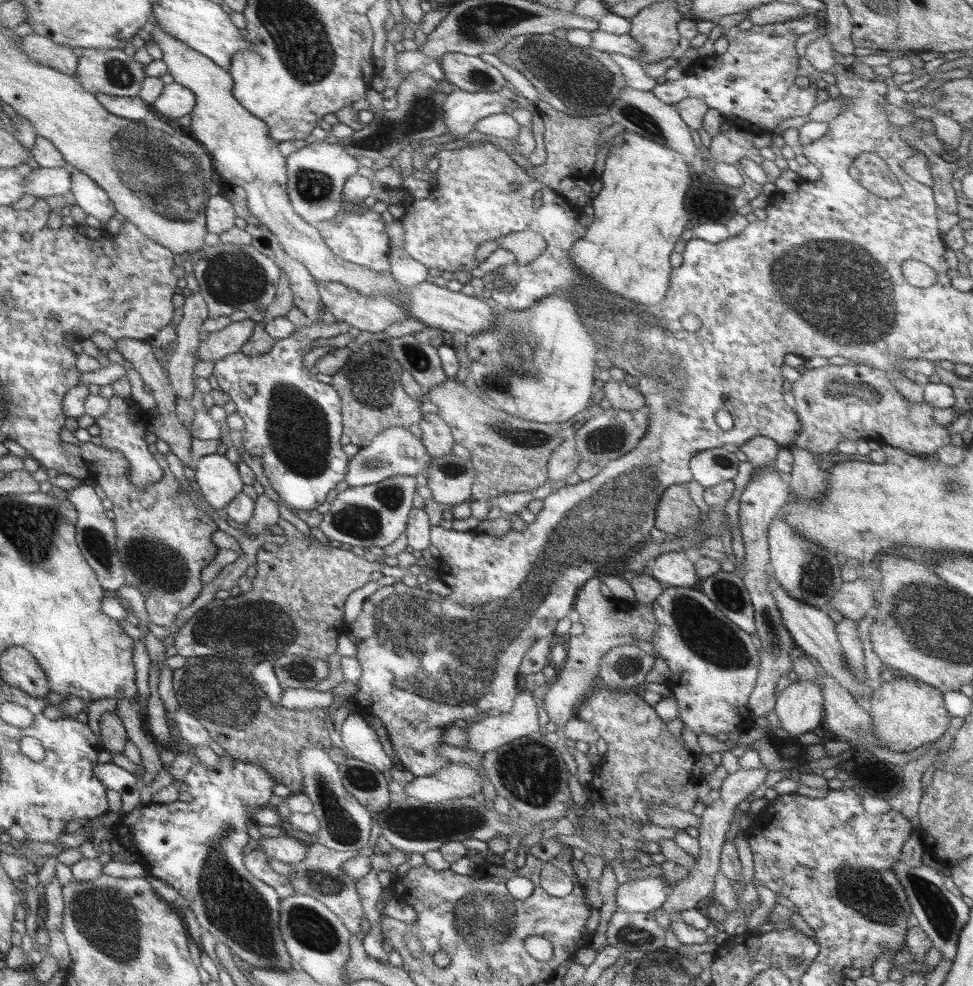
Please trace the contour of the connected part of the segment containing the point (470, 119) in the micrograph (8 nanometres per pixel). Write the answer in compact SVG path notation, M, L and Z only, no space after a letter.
M505 86L497 92L461 92L451 88L451 94L447 94L441 106L447 134L457 140L465 138L477 120L491 114L503 114L513 98L517 98L515 92Z

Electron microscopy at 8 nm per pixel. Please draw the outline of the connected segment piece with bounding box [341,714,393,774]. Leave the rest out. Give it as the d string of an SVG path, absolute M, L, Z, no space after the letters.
M347 714L341 724L341 742L347 756L373 766L381 774L391 772L391 758L385 754L375 730L361 716Z

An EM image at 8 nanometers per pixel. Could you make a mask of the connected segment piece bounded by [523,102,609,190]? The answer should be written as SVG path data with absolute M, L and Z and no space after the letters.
M543 102L535 104L535 112L539 114L539 118L543 120L543 148L545 148L545 162L541 166L533 166L533 168L523 168L525 174L537 182L541 182L543 186L557 190L559 182L563 178L589 178L591 176L591 168L595 162L595 154L597 154L597 136L599 132L603 132L609 126L609 118L601 118L601 116L589 116L589 118L573 118L567 116L563 112L555 112L553 108L545 106Z

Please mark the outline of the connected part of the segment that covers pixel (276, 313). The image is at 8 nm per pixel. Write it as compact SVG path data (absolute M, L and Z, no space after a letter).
M285 274L279 276L279 284L277 284L277 292L275 292L275 298L269 306L263 308L263 318L255 324L251 336L249 336L249 342L245 346L241 346L239 354L247 356L247 358L253 358L253 356L261 356L261 354L267 354L273 344L277 340L273 340L267 332L265 332L265 324L275 320L275 318L283 318L291 308L291 292L289 292L289 286L287 286L287 280L285 280Z

